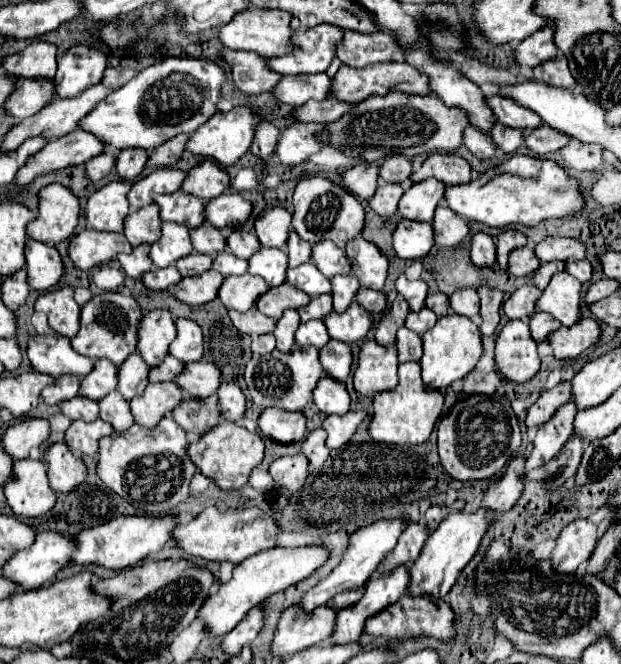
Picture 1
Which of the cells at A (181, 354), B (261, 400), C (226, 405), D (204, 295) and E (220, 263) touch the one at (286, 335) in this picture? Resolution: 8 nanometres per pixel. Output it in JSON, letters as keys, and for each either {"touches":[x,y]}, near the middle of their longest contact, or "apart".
{"A":"apart","B":{"touches":[284,351]},"C":"apart","D":"apart","E":"apart"}

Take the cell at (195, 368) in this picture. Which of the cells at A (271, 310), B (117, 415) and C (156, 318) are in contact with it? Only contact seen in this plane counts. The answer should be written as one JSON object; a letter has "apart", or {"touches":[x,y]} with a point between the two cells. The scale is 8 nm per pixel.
{"A":"apart","B":"apart","C":"apart"}

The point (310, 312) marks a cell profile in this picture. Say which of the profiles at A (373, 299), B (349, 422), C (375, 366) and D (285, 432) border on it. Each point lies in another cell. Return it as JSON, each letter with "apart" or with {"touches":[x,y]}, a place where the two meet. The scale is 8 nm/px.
{"A":"apart","B":"apart","C":"apart","D":"apart"}

